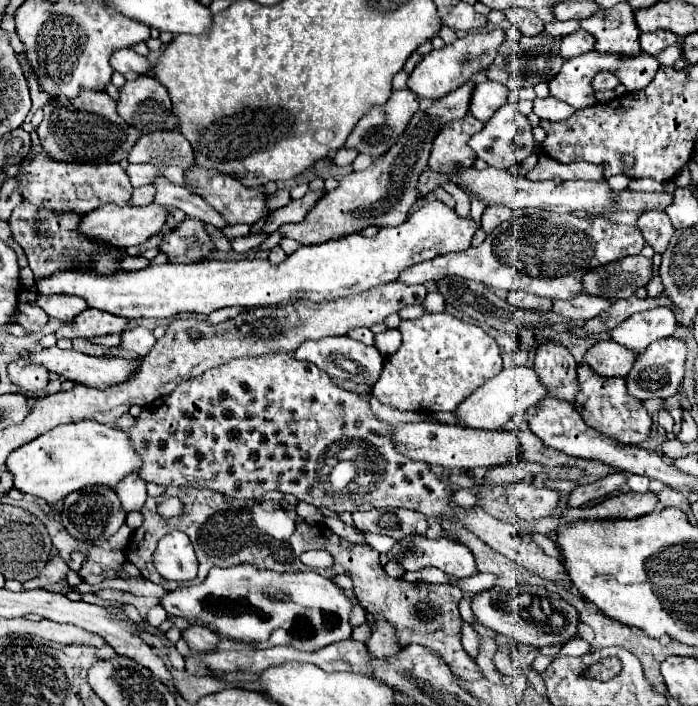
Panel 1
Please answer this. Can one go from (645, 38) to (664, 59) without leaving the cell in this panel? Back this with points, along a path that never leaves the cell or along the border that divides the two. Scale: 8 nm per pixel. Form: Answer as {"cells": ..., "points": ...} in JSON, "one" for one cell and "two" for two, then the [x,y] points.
{"cells":"two","points":[[655,56],[658,56],[664,49],[666,49],[666,47],[671,47],[672,45],[675,45],[677,44],[677,42],[681,41]]}

